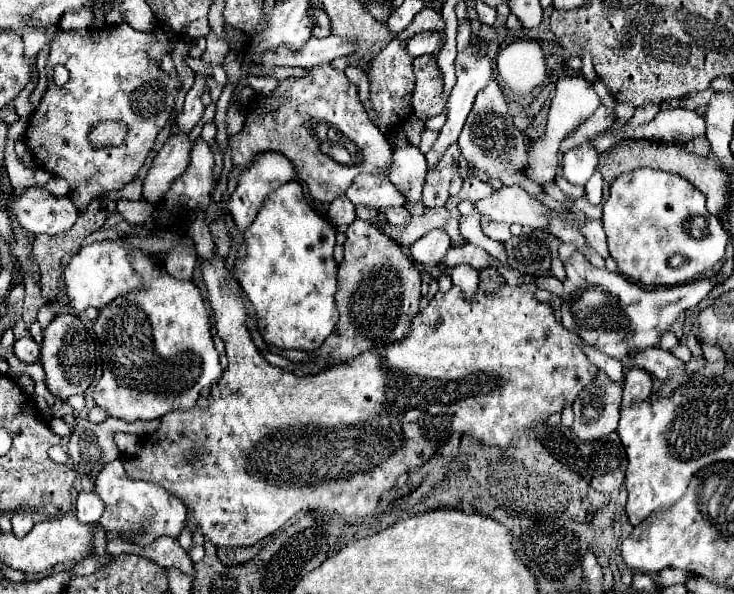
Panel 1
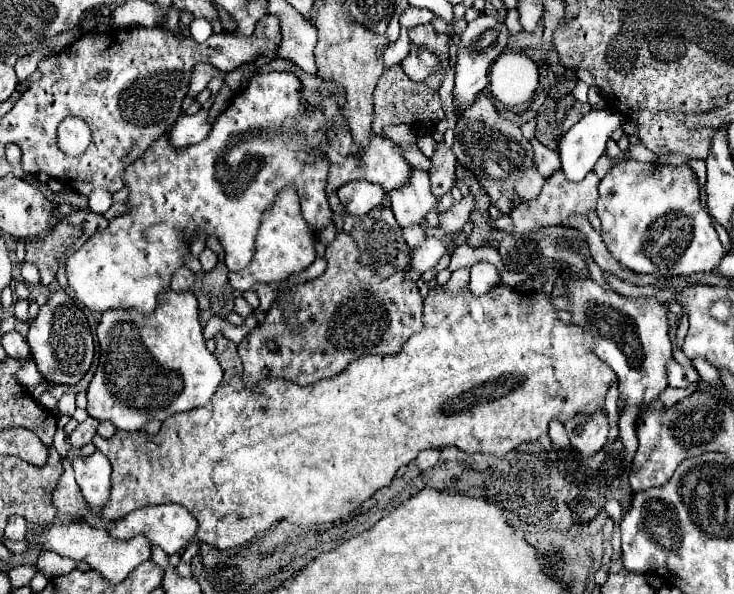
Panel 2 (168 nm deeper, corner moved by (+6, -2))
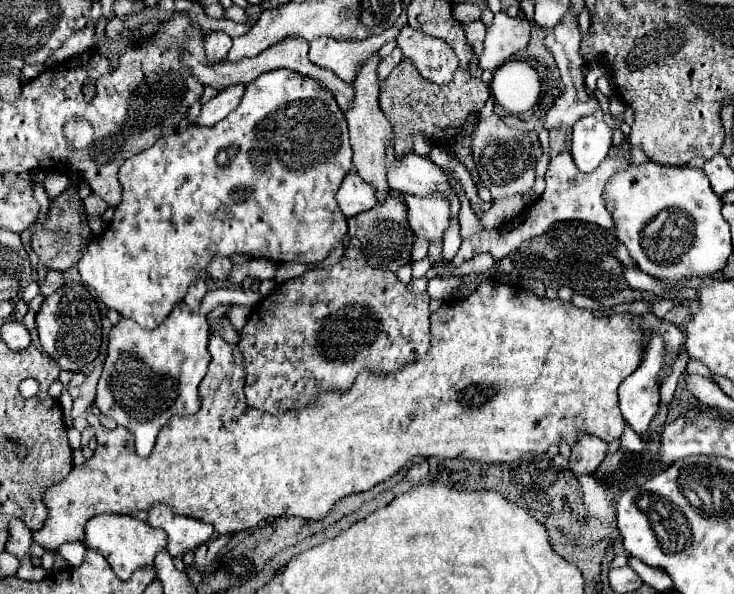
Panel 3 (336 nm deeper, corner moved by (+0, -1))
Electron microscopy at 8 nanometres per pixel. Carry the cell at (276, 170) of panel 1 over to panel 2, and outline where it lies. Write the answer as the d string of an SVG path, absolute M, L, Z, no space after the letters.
M293 72L253 74L249 84L218 116L203 142L175 148L169 140L155 140L145 154L123 172L123 184L129 190L129 198L125 202L127 212L115 216L107 230L91 236L67 258L67 278L75 296L95 312L135 308L141 314L151 314L157 306L157 296L169 290L171 276L179 266L183 266L183 258L189 254L189 244L199 236L217 236L225 250L227 268L231 272L243 270L255 254L255 236L261 224L261 214L273 206L277 194L285 186L293 186L297 190L301 214L315 232L331 226L333 212L325 192L329 158L321 150L325 140L325 116L301 98L301 90L301 80Z

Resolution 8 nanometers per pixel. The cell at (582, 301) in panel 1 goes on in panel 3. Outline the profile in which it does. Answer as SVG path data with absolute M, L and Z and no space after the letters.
M657 333L647 335L645 347L643 347L641 365L619 387L619 407L621 407L621 413L623 413L625 421L633 427L635 433L645 433L649 429L651 419L657 413L657 407L659 407L659 401L661 401L661 395L659 395L659 387L661 387L659 373L661 373L663 365L667 363L665 357L667 357L667 349L663 345L663 337L657 335Z

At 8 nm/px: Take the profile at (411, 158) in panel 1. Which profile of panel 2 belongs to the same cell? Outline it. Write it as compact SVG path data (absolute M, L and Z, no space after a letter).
M413 168L411 180L401 190L389 192L389 200L395 218L403 228L421 224L437 204L437 198L431 194L429 174L417 168Z

